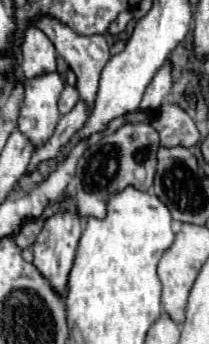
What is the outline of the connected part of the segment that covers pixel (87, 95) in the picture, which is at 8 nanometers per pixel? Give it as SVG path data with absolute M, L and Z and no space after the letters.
M40 18L40 20L36 20L34 22L36 26L40 26L40 30L50 38L50 42L54 44L54 48L56 48L56 54L58 56L62 56L66 62L68 62L68 66L74 70L74 74L76 74L76 88L78 88L78 92L80 92L80 100L86 104L86 108L88 108L88 114L92 112L92 106L94 106L94 100L96 100L96 92L98 92L98 80L100 80L100 72L102 72L102 68L106 66L106 62L108 62L108 56L110 56L110 52L108 52L108 44L106 44L106 40L104 40L104 36L80 36L80 34L76 34L76 32L72 32L68 26L64 26L62 22L58 22L58 20L54 20L54 18Z

